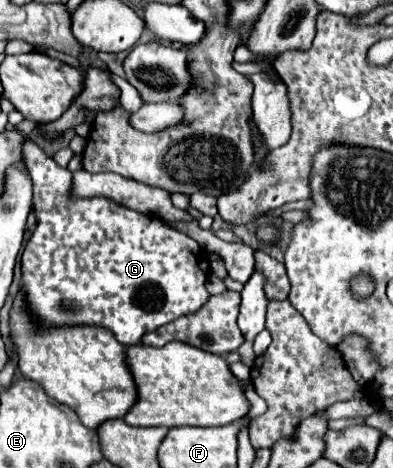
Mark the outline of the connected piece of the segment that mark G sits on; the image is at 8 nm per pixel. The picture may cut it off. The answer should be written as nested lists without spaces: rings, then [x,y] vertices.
[[[26,139],[24,159],[34,183],[34,211],[38,225],[22,253],[22,289],[28,307],[44,325],[100,325],[114,333],[122,345],[140,343],[148,331],[182,315],[200,311],[210,299],[206,289],[208,257],[192,237],[166,225],[152,215],[140,215],[134,209],[104,197],[74,197],[72,173],[62,169],[34,141]]]

